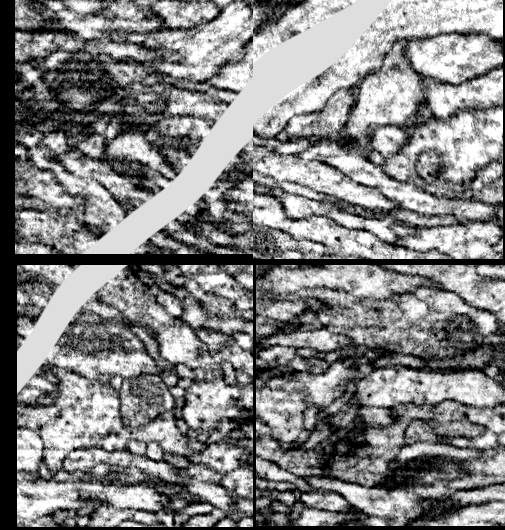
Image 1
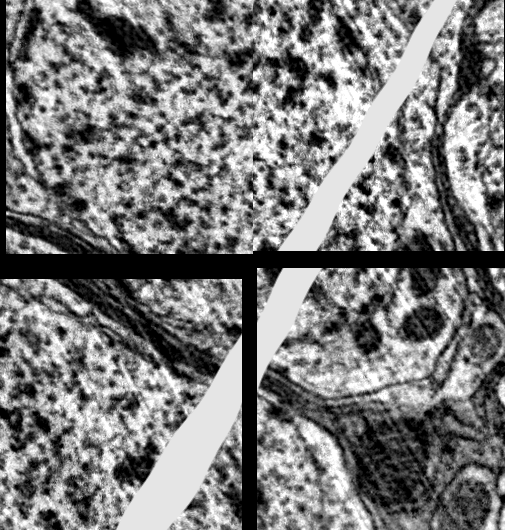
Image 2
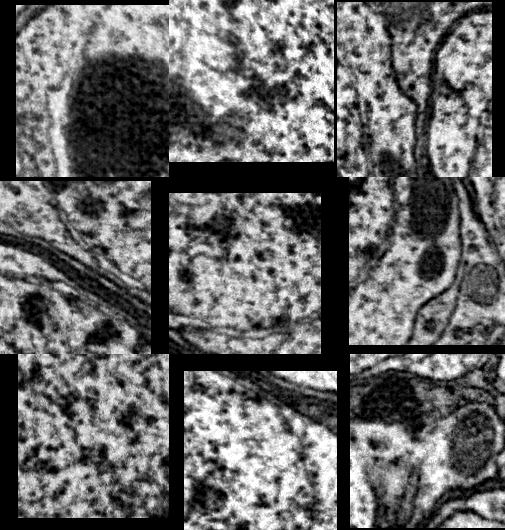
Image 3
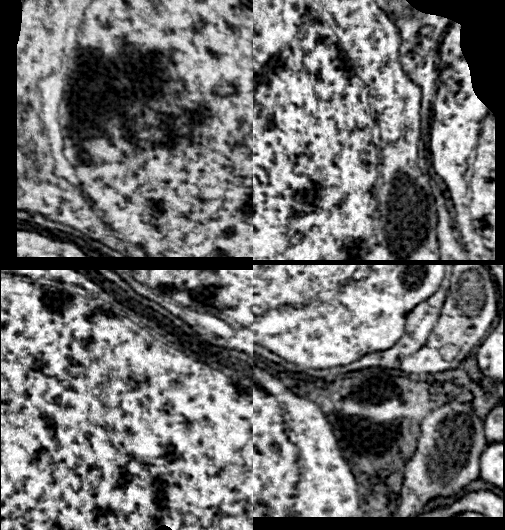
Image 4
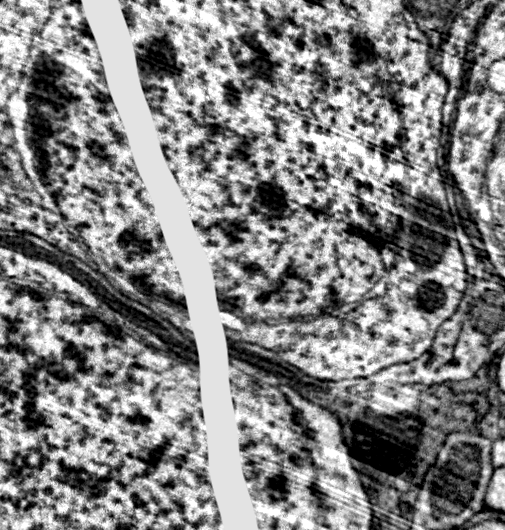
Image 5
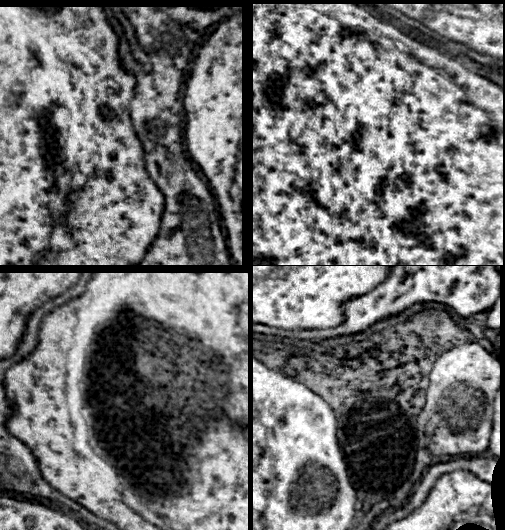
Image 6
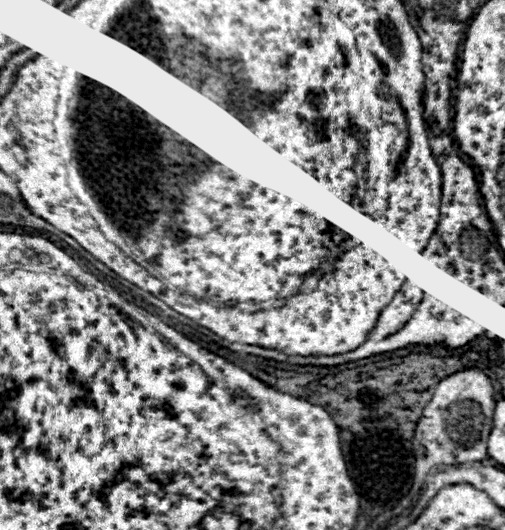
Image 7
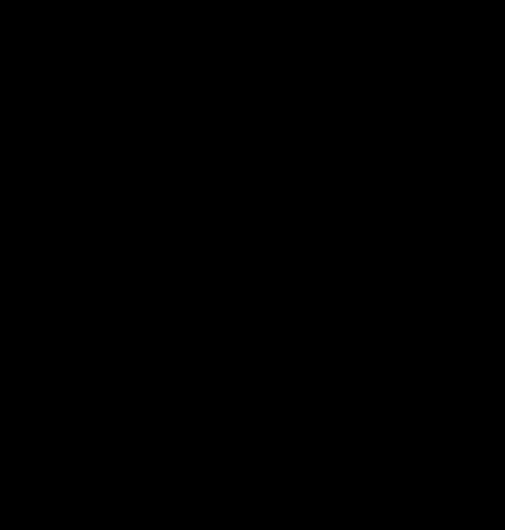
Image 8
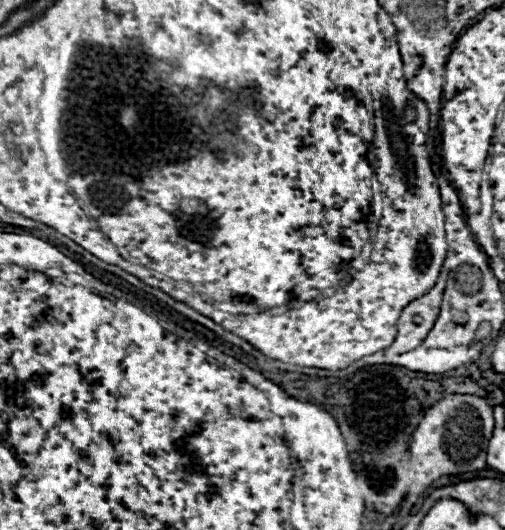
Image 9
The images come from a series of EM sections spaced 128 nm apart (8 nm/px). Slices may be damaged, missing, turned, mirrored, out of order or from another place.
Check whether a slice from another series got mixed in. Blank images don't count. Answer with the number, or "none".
1

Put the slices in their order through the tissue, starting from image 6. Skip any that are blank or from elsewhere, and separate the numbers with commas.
6, 7, 9, 3, 4, 5, 2

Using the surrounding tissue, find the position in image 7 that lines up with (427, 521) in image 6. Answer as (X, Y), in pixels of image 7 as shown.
(429, 525)

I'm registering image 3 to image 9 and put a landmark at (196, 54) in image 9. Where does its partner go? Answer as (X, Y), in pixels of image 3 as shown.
(193, 39)

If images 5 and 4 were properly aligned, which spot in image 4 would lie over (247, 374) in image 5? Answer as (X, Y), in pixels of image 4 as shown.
(234, 383)

